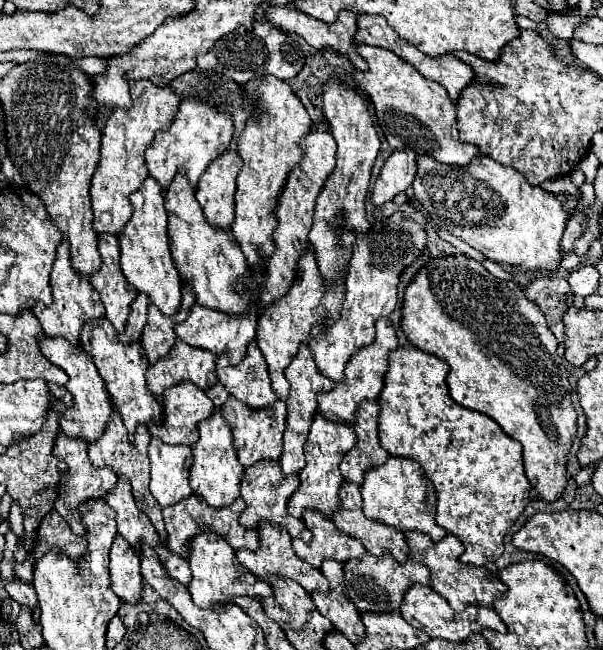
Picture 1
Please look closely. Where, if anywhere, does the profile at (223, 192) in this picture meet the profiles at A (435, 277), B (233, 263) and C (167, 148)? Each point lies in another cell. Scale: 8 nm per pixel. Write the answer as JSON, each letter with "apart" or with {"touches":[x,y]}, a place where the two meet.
{"A":"apart","B":{"touches":[204,215]},"C":{"touches":[208,165]}}

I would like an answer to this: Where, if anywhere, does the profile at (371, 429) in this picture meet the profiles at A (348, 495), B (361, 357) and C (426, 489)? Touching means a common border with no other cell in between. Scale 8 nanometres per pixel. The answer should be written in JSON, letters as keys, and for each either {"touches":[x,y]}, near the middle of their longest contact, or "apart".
{"A":{"touches":[352,482]},"B":{"touches":[358,407]},"C":{"touches":[371,466]}}

